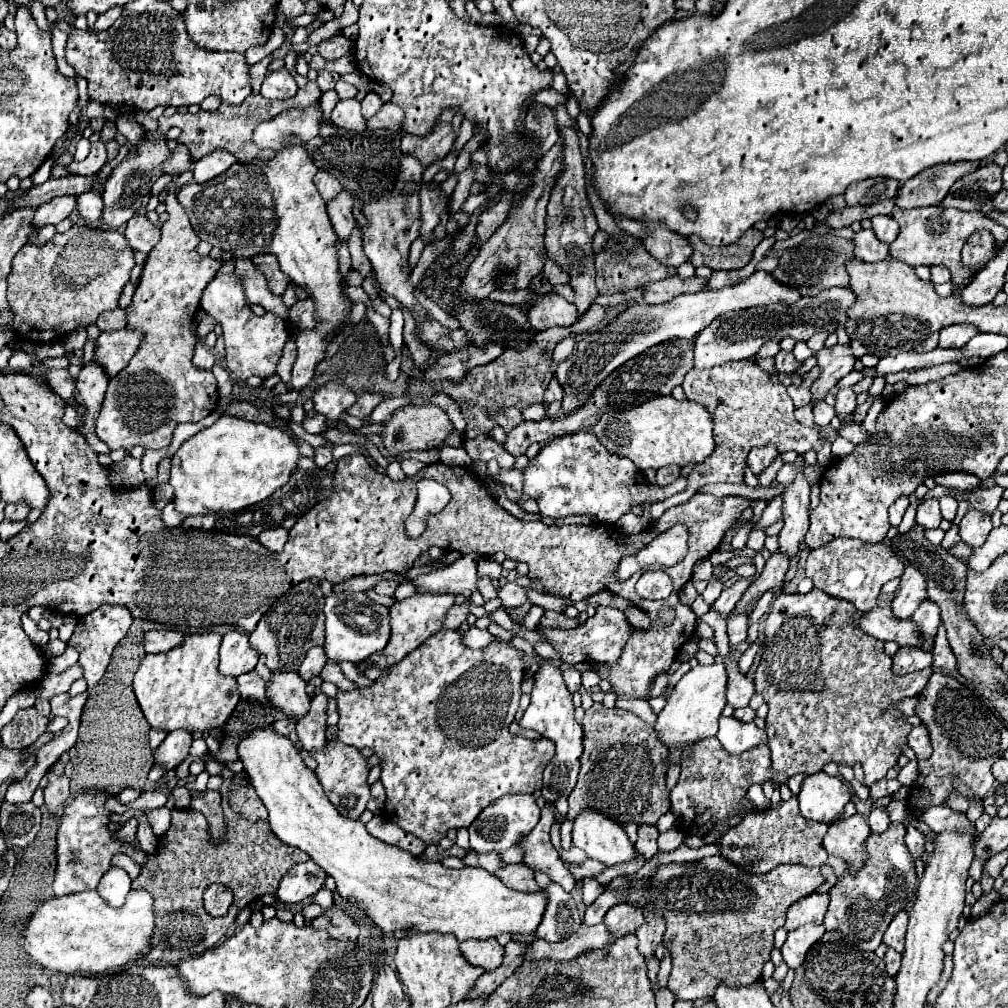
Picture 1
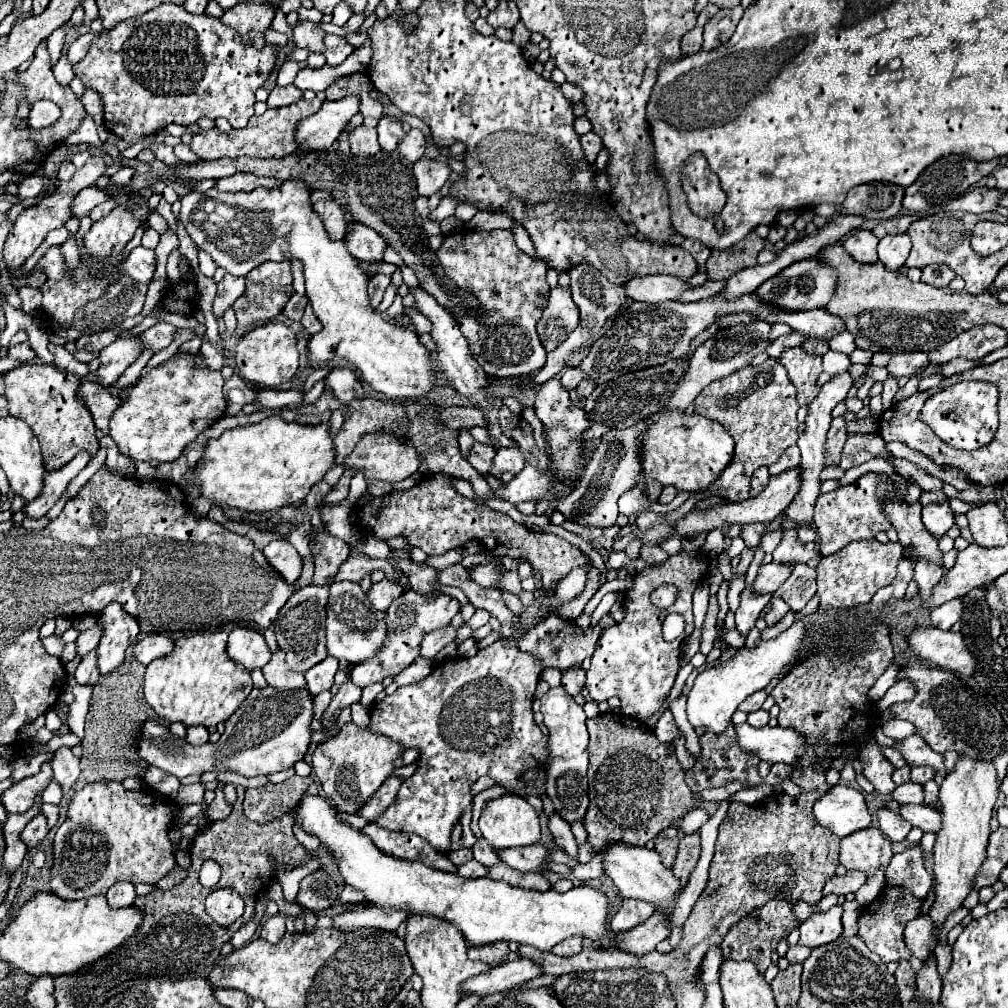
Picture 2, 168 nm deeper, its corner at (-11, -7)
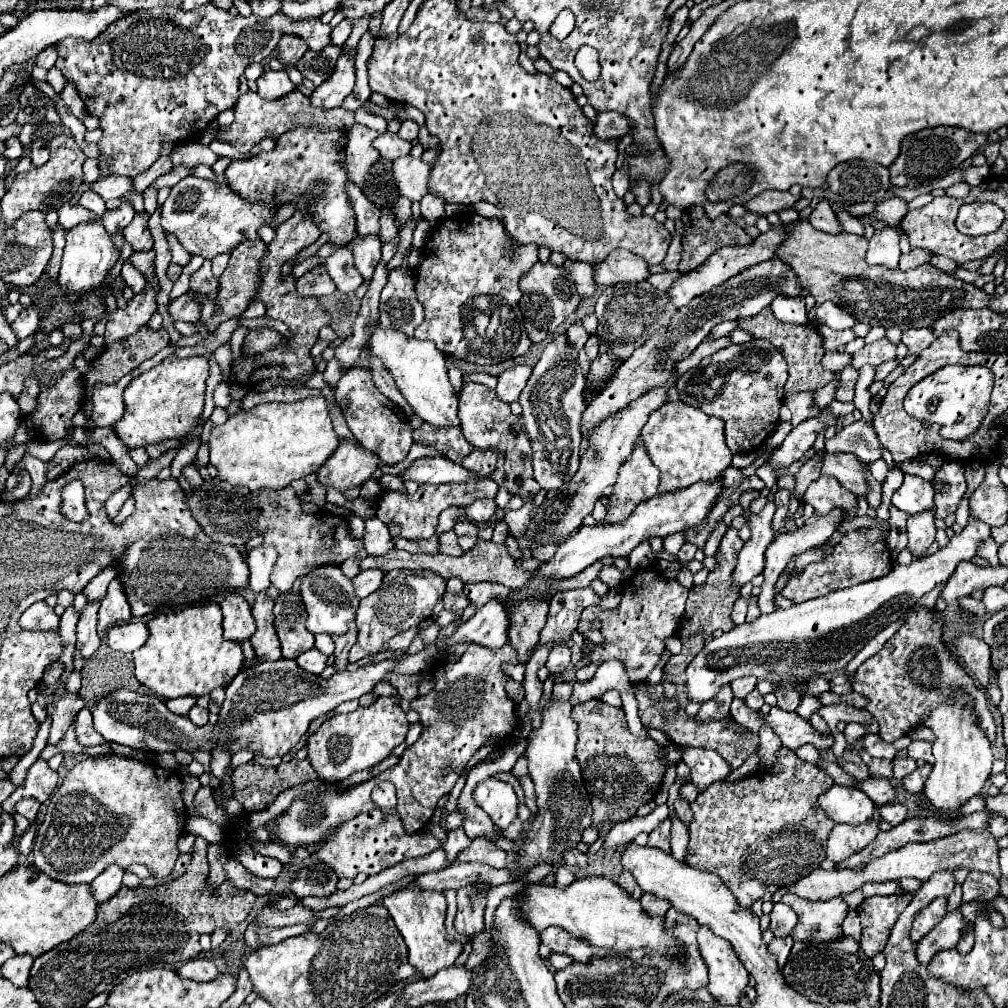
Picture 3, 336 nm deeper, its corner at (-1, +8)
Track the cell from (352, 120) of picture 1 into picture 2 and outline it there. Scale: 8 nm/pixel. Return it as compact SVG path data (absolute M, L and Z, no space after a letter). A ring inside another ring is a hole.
M359 126L355 132L349 136L351 144L351 154L355 158L369 158L379 152L379 142L377 142L377 130L375 128L365 128Z

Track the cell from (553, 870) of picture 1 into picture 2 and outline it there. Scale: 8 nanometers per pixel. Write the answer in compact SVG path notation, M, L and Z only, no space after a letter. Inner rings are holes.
M531 844L525 848L503 848L495 850L499 860L505 862L509 868L521 870L521 872L539 872L545 874L545 866L549 850L543 844Z

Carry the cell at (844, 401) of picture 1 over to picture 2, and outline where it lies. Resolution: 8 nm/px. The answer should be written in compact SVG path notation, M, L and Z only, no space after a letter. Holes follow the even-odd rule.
M833 418L831 428L827 432L827 442L825 442L825 468L827 466L839 466L841 460L841 450L847 440L847 422L845 418Z

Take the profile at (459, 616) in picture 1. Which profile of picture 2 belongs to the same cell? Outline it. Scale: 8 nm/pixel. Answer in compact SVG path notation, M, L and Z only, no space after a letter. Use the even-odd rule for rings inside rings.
M445 626L445 628L437 628L437 630L429 632L427 636L423 636L423 640L419 644L419 656L433 660L441 648L445 648L449 642L453 642L453 638L455 638L453 626Z

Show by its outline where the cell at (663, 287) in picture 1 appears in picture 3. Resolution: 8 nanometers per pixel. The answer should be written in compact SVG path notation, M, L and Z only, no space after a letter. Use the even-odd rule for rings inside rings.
M617 249L603 263L595 265L595 281L597 285L615 285L615 283L639 283L645 281L649 273L649 265L635 257L635 253Z

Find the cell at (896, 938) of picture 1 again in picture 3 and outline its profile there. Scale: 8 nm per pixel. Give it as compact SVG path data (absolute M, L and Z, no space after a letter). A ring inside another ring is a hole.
M937 897L935 901L931 901L927 907L923 907L913 923L911 923L911 931L909 931L909 937L911 941L919 941L925 933L929 933L945 915L945 905L947 905L947 899L945 897Z

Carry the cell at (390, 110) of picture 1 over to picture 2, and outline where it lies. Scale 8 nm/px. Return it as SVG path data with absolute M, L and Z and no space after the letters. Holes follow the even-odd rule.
M411 130L399 144L399 152L409 162L417 162L425 152L425 136L421 130Z

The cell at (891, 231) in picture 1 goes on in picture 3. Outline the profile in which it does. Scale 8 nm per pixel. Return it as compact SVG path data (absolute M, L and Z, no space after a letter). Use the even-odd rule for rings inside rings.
M883 227L877 229L875 235L869 241L869 251L865 261L869 265L883 265L889 269L897 269L899 265L899 241L901 241L901 233L897 227Z

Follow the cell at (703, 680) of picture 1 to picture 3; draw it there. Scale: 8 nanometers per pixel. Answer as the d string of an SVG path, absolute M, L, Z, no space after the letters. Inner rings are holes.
M971 519L961 535L953 535L951 541L933 555L915 559L907 567L895 563L887 575L875 581L839 589L835 593L791 605L789 609L775 609L769 615L757 617L753 623L733 627L719 639L707 641L685 671L685 693L689 701L699 705L707 703L723 685L745 675L755 675L765 681L805 681L813 675L843 669L871 637L897 621L903 611L911 609L925 593L945 583L957 569L959 561L971 561L977 557L979 545L989 537L991 527Z

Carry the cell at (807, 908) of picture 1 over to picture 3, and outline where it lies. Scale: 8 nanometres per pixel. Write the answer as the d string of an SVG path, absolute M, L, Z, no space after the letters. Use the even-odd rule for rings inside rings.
M793 893L783 895L783 903L791 905L799 917L791 937L795 941L829 941L837 939L841 923L847 915L847 903L839 901L803 901Z

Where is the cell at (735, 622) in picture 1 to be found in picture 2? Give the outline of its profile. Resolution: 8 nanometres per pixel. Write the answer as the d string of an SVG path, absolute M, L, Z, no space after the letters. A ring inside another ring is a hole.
M745 586L743 592L741 592L741 604L739 608L735 610L735 622L737 622L737 630L741 634L747 634L753 626L755 626L755 620L757 616L761 614L763 606L771 600L771 594L761 594L761 592L755 592L753 586Z

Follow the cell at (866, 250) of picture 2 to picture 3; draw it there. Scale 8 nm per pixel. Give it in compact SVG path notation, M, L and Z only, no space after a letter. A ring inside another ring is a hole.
M821 199L821 203L813 209L811 217L809 217L809 223L819 229L819 231L825 231L825 233L831 233L831 235L839 235L843 233L843 227L839 223L839 219L835 217L833 209L829 207L829 203L825 199Z

